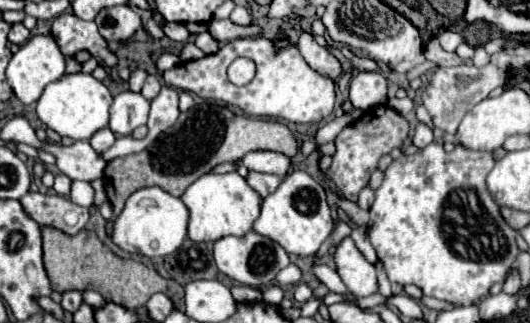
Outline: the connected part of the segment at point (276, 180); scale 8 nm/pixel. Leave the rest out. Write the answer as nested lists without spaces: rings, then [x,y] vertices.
[[[251,171],[249,177],[247,177],[247,183],[249,183],[261,197],[265,197],[265,195],[273,193],[283,179],[285,179],[285,177],[281,177],[281,175],[265,175],[265,173],[255,173],[255,171]]]

